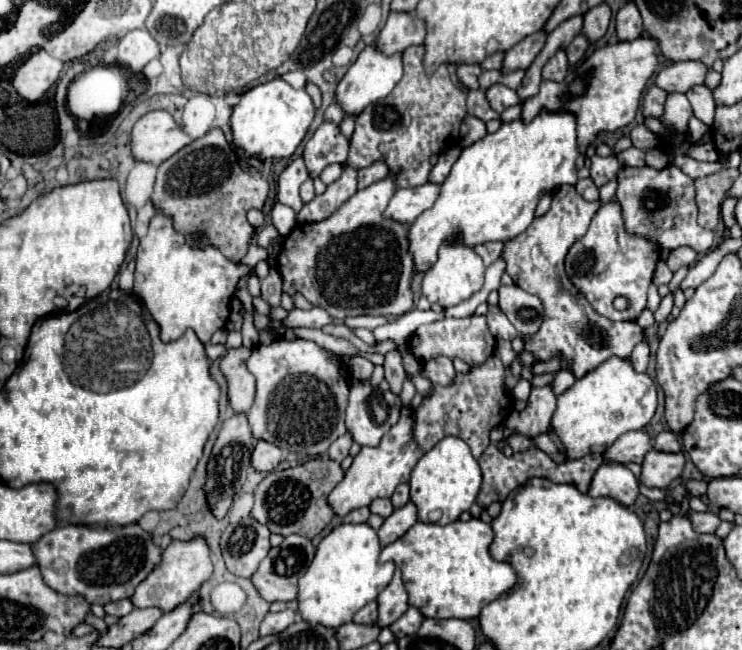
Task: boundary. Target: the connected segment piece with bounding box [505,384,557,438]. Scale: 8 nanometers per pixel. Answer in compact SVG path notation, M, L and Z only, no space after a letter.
M549 384L541 386L541 388L533 386L531 396L527 400L527 408L523 412L519 412L519 416L517 416L519 424L511 424L511 416L509 416L505 426L513 428L519 434L533 438L541 432L547 432L555 406L557 406L557 396Z

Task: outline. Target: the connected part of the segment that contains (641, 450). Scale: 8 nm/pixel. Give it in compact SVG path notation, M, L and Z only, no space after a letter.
M631 430L625 432L603 456L613 462L637 462L641 464L645 454L653 450L653 440L645 430Z

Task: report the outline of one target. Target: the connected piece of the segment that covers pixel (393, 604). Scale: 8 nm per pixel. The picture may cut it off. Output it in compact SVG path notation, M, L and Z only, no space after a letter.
M399 568L395 570L391 584L377 596L377 604L379 604L379 622L377 622L379 626L389 626L409 608L407 590Z

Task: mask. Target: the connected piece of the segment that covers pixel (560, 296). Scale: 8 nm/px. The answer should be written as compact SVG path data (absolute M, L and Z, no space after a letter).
M561 186L553 196L549 212L543 218L535 218L525 232L513 240L507 240L503 248L503 258L507 262L505 272L519 288L539 296L545 306L545 316L539 332L521 336L525 350L533 352L539 360L549 360L561 354L563 368L569 368L577 378L583 378L587 372L595 370L609 356L629 358L635 344L643 340L643 330L635 322L611 322L593 312L591 304L577 296L577 290L569 282L563 268L567 250L587 232L599 206L599 200L583 200L583 196L579 196L573 186Z

